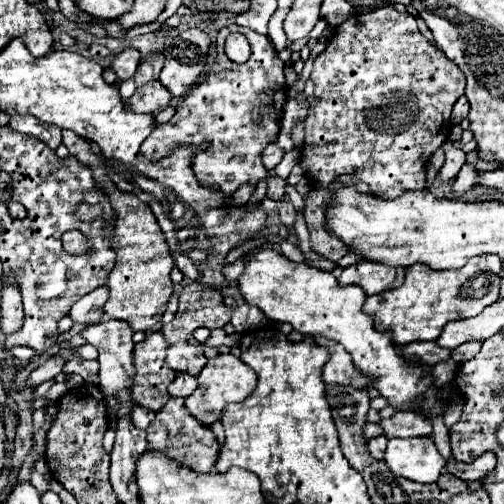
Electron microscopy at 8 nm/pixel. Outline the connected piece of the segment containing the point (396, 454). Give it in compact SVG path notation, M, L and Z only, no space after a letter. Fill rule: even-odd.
M430 437L390 439L384 461L392 473L418 483L434 483L446 465Z

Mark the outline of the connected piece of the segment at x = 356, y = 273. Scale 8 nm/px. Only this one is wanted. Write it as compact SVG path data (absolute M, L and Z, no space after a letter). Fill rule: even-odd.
M360 261L346 267L338 279L340 285L358 285L366 291L366 295L376 295L380 291L388 291L392 287L400 287L404 283L404 269L390 269L380 263Z

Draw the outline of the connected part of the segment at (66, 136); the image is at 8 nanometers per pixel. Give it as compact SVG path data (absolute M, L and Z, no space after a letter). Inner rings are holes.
M62 131L62 143L70 149L70 153L86 167L92 169L94 185L102 189L108 195L108 201L114 209L114 229L110 233L110 245L116 251L116 265L112 273L108 275L108 289L110 297L104 305L104 313L112 319L128 321L134 331L148 331L152 329L164 315L166 303L174 291L174 285L170 281L170 271L174 267L168 243L164 239L164 233L148 205L140 201L134 193L122 193L106 175L104 163L100 155L92 155L88 141L78 137L76 133Z

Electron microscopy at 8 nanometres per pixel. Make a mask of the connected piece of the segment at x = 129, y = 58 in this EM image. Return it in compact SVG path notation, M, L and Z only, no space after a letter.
M124 49L114 61L112 61L112 69L116 71L118 79L124 81L124 79L130 79L134 77L136 69L138 69L138 63L140 63L142 55L138 49Z

